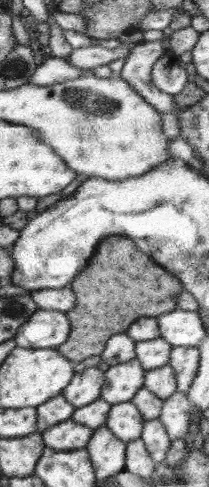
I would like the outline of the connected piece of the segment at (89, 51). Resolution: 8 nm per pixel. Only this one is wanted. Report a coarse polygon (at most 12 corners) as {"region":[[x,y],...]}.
{"region":[[97,45],[73,49],[65,60],[77,68],[100,65],[126,58],[136,45],[113,49]]}

